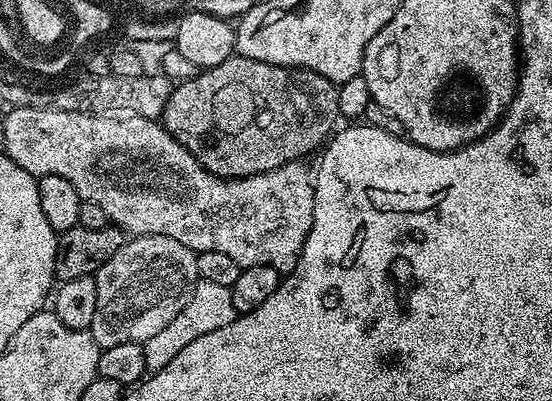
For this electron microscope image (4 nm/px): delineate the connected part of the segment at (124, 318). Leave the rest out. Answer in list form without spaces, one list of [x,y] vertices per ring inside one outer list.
[[[135,235],[108,257],[94,280],[96,313],[92,313],[90,336],[101,348],[124,345],[124,341],[143,344],[188,305],[188,297],[192,297],[192,289],[199,281],[196,254],[180,241],[172,241],[172,237]]]

